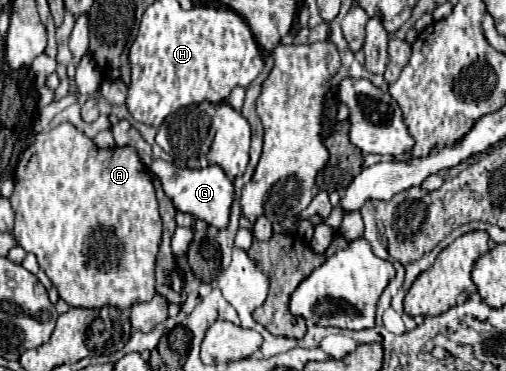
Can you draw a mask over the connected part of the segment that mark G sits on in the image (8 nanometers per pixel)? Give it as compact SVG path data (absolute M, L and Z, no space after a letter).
M155 159L151 163L151 173L161 181L165 195L173 201L175 209L181 213L189 213L195 219L201 219L215 229L223 229L229 223L229 209L233 201L233 183L225 177L219 165L209 165L205 169L181 169L163 159Z

